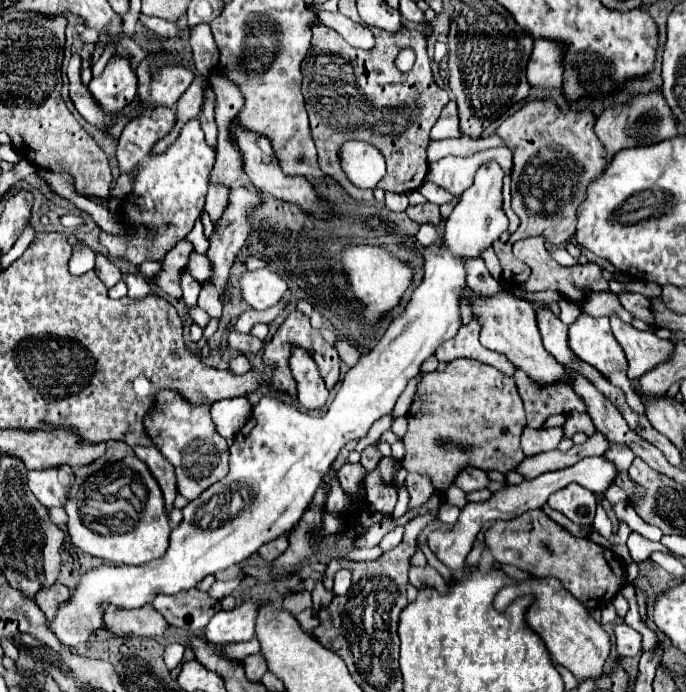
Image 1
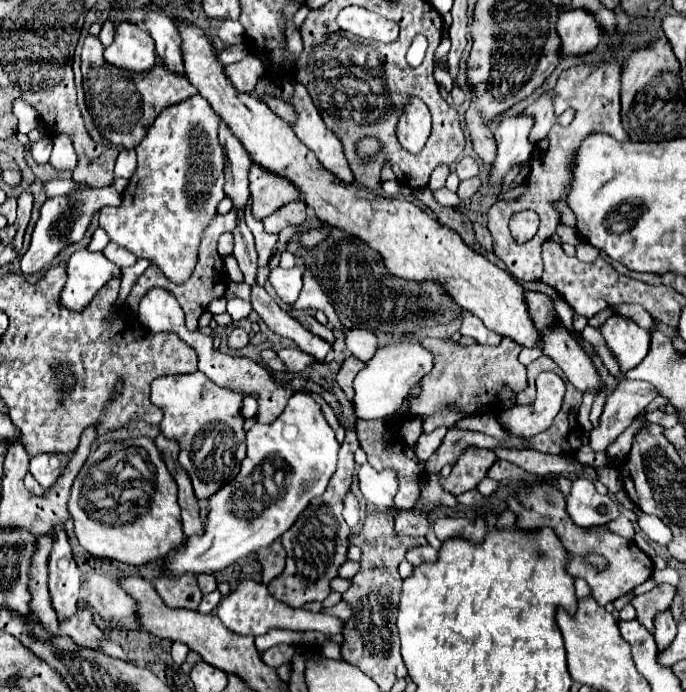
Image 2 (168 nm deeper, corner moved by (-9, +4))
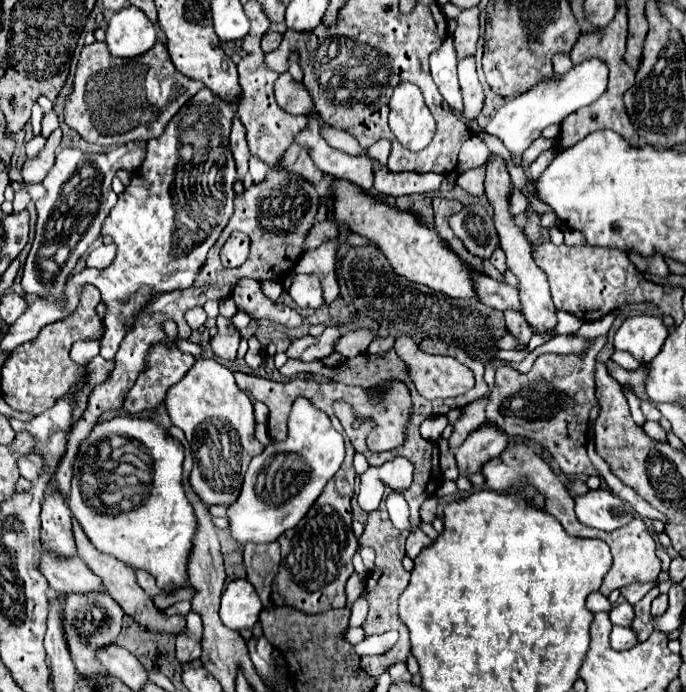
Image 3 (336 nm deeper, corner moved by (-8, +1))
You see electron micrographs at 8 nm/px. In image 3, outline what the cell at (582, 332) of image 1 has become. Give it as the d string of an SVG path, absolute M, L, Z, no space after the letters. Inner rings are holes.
M637 314L629 316L615 334L615 348L631 352L641 364L651 362L665 338L669 336L669 328L663 324L661 316Z

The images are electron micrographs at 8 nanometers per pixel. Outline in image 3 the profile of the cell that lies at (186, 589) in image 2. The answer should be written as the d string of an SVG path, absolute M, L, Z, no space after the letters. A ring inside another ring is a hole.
M135 570L135 578L137 578L139 586L141 586L149 596L155 596L155 594L161 592L161 590L157 588L157 584L155 584L155 578L153 578L149 572L145 572L145 570Z

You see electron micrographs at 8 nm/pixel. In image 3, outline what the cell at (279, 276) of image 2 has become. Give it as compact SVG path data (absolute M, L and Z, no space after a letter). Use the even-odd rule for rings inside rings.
M297 274L289 288L289 296L297 302L297 306L313 310L319 308L323 304L323 290L319 278L311 274Z

